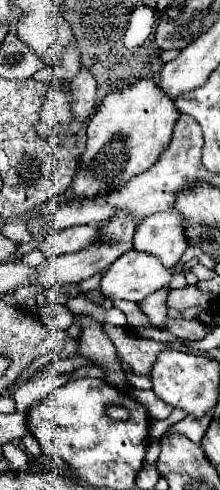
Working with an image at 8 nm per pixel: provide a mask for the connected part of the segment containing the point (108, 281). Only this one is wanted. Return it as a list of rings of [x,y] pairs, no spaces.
[[[130,249],[102,275],[100,291],[110,299],[128,299],[140,303],[146,295],[166,287],[172,275],[174,269],[164,269],[158,257]]]

